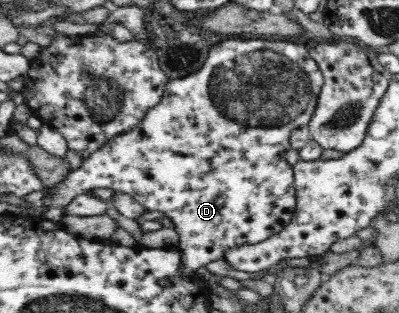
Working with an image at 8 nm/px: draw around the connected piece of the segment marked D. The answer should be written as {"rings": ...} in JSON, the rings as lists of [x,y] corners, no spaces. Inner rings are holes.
{"rings":[[[245,37],[237,39],[228,39],[221,41],[218,45],[210,47],[207,59],[203,66],[192,73],[192,75],[182,76],[169,80],[166,85],[166,91],[160,101],[160,104],[146,111],[138,127],[132,131],[126,131],[122,135],[116,135],[106,141],[98,151],[82,159],[82,165],[78,169],[71,171],[59,184],[49,186],[45,198],[40,205],[45,209],[42,215],[42,224],[51,225],[62,219],[64,213],[62,209],[66,207],[76,195],[88,190],[96,190],[97,187],[108,187],[115,191],[121,191],[131,195],[138,203],[142,204],[149,211],[162,211],[166,217],[172,221],[173,228],[178,232],[179,243],[177,246],[180,256],[182,256],[182,276],[195,275],[196,270],[211,261],[222,260],[226,250],[231,247],[244,246],[246,244],[260,243],[266,238],[272,237],[282,228],[290,223],[295,210],[298,208],[296,201],[296,190],[293,180],[293,166],[288,164],[284,153],[290,147],[290,134],[294,129],[307,126],[319,99],[320,90],[324,83],[322,70],[318,67],[314,58],[310,55],[309,49],[302,44],[296,44],[294,41],[269,41],[262,37]]]}

